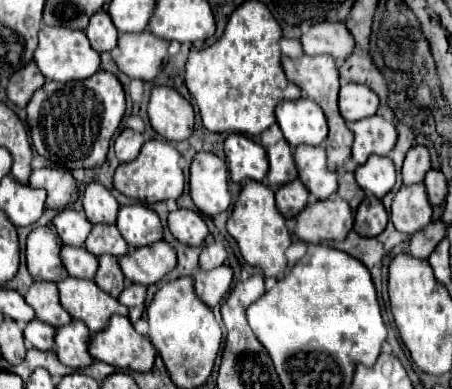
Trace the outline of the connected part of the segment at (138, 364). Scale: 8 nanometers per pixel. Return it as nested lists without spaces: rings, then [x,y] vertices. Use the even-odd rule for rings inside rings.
[[[114,314],[108,326],[90,340],[90,356],[120,370],[148,372],[154,366],[156,350],[146,336],[140,336],[126,316]]]

